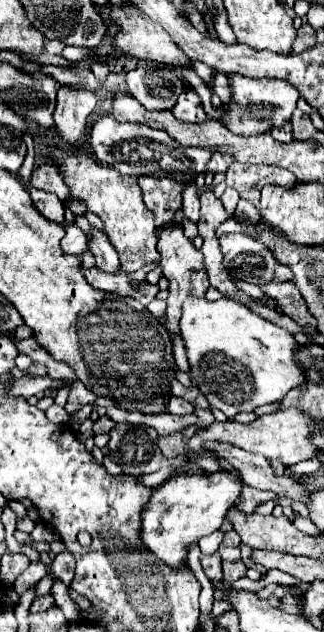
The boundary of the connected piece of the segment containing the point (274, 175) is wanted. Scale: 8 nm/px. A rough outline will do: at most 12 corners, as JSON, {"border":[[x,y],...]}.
{"border":[[233,162],[227,186],[243,200],[259,202],[261,188],[293,188],[299,180],[279,166]]}

